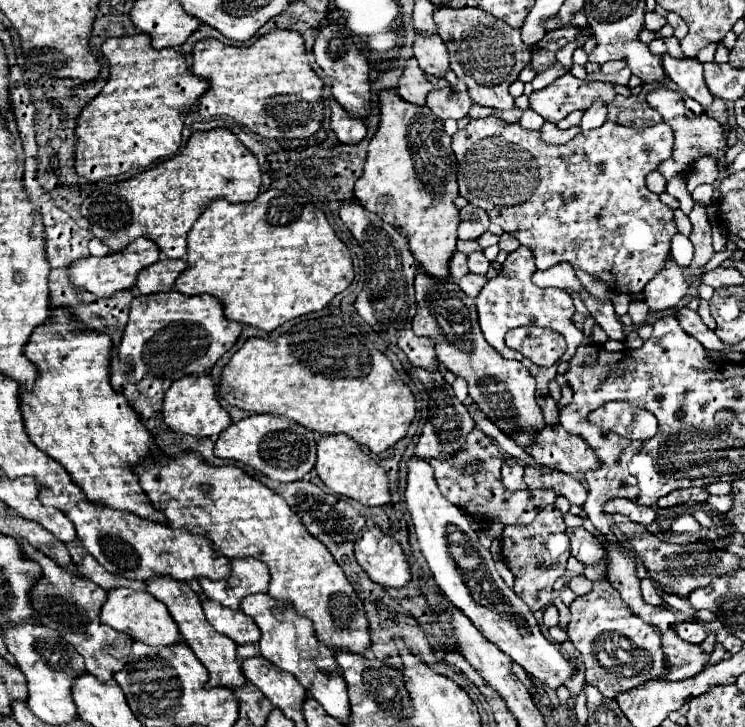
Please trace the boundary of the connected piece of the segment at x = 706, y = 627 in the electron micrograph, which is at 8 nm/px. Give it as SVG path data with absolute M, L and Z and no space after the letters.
M713 620L711 624L697 624L697 622L685 622L677 626L677 634L681 640L687 640L691 644L701 644L707 634L711 632L719 632L723 628L723 624L719 620Z

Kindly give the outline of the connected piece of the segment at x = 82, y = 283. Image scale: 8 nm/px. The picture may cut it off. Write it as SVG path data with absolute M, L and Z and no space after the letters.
M137 238L133 240L127 248L123 248L121 252L113 252L109 256L87 256L87 258L79 258L75 262L71 262L67 266L67 274L69 274L69 280L77 286L77 288L83 288L99 298L105 298L105 296L111 296L119 290L127 290L127 288L133 288L135 284L135 276L141 268L153 264L159 260L159 248L155 248L155 242L151 240L145 240L145 238Z

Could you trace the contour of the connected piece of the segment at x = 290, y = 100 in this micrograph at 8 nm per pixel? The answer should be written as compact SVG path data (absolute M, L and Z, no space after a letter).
M271 30L251 46L229 46L215 38L199 40L191 52L191 74L203 78L209 88L197 100L203 118L225 114L263 138L309 138L323 120L321 78L311 70L303 38L291 30Z

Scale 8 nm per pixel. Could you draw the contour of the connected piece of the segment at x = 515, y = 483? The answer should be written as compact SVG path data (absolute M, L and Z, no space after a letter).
M515 462L513 466L503 464L501 480L503 480L503 488L509 490L509 492L517 492L517 490L527 488L527 486L523 484L523 466L517 464L517 462Z

